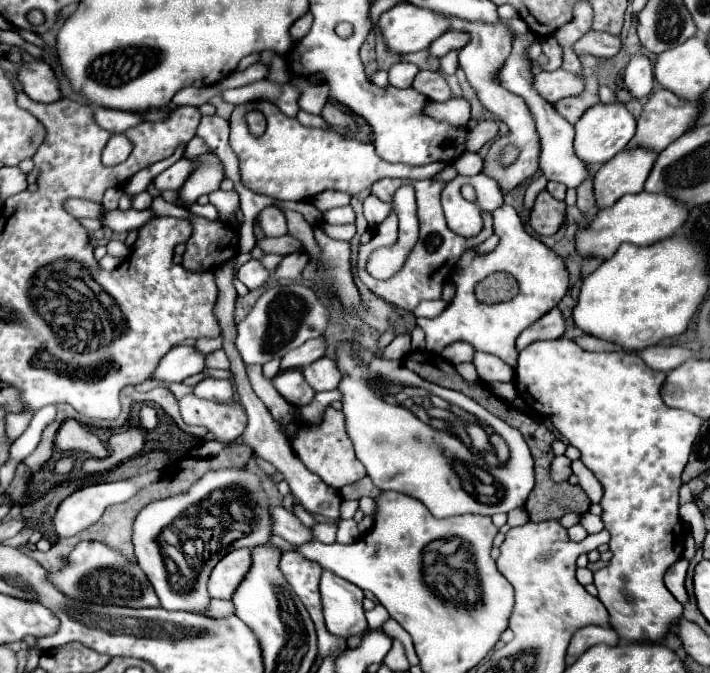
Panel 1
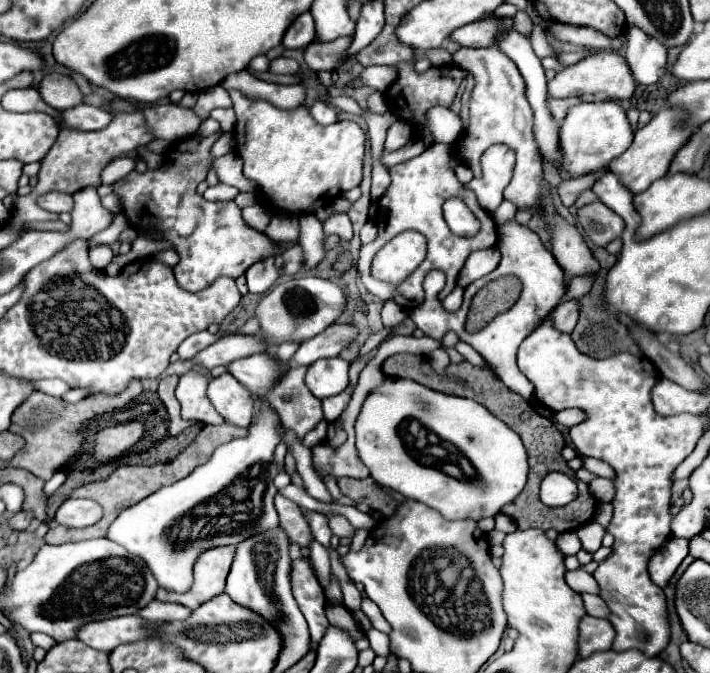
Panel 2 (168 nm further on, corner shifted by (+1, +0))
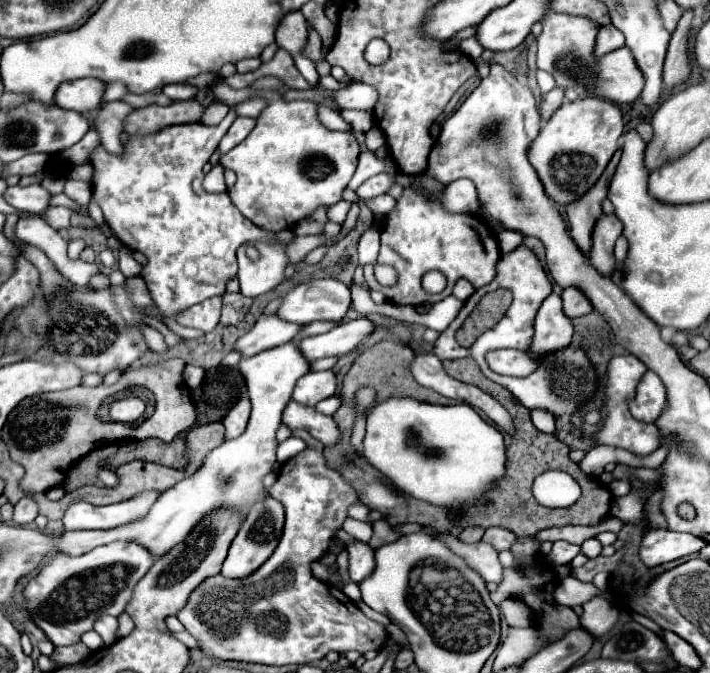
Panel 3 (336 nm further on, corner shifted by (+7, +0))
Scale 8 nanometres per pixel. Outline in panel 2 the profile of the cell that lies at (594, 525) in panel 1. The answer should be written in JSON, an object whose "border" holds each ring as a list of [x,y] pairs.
{"border":[[[593,519],[591,523],[585,523],[583,527],[579,527],[577,535],[579,535],[581,543],[583,543],[583,549],[589,551],[589,553],[595,553],[601,547],[601,539],[605,535],[605,529]]]}

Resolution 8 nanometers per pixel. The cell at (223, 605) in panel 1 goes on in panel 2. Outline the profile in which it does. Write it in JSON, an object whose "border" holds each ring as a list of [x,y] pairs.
{"border":[[[151,601],[147,607],[139,611],[149,621],[183,621],[191,615],[193,611],[181,603],[169,603],[169,601]]]}

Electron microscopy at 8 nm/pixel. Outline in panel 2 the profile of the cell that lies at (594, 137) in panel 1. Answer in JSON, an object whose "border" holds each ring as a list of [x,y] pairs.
{"border":[[[617,101],[601,103],[579,103],[569,109],[561,123],[559,141],[563,151],[563,165],[573,175],[587,175],[607,167],[615,157],[619,157],[633,139],[631,123],[627,121],[625,109]]]}

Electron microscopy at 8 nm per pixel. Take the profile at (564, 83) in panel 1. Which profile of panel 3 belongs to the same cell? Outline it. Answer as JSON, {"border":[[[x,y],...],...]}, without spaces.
{"border":[[[629,47],[615,49],[597,61],[597,81],[593,91],[597,97],[613,103],[635,101],[645,85],[641,69],[635,65]]]}

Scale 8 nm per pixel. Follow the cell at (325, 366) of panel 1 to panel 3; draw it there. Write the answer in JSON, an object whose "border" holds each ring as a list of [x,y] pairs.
{"border":[[[311,371],[297,381],[293,401],[315,407],[319,401],[331,397],[337,391],[337,379],[333,371]]]}

